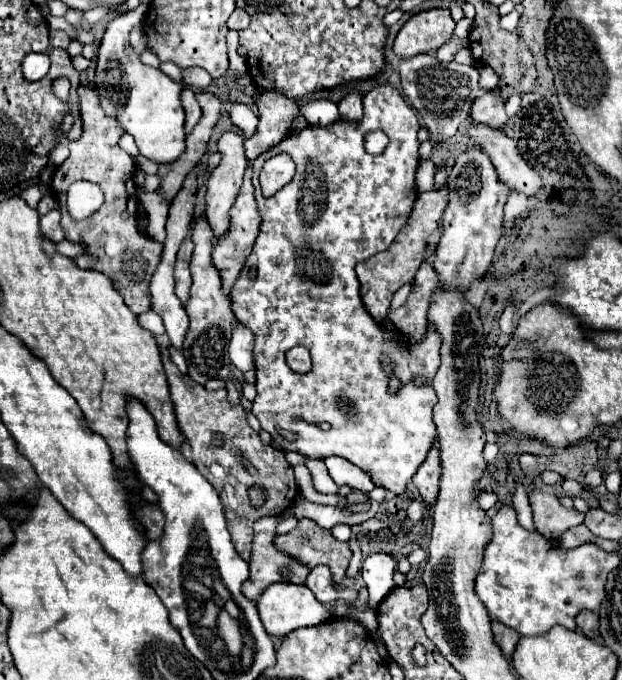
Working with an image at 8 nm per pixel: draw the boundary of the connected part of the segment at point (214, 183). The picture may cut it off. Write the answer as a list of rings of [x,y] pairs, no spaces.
[[[238,129],[224,131],[218,141],[218,151],[220,151],[222,159],[220,159],[220,165],[210,173],[210,187],[206,193],[206,217],[208,217],[210,227],[214,229],[216,237],[220,237],[228,229],[228,223],[230,223],[228,211],[234,205],[234,197],[238,195],[238,189],[242,185],[242,177],[244,177],[244,171],[248,165],[248,159],[244,153],[244,135],[240,135]]]

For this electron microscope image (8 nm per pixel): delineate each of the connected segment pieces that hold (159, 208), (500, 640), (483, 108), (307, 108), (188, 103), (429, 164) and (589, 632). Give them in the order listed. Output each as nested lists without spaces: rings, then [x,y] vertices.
[[[142,191],[140,193],[140,203],[144,205],[146,213],[148,213],[148,235],[154,237],[154,241],[162,243],[164,245],[164,239],[166,239],[166,219],[168,219],[168,205],[170,201],[162,195],[162,191]]]
[[[492,621],[492,631],[494,631],[494,641],[502,649],[504,657],[512,663],[512,655],[516,651],[516,645],[520,641],[520,635],[514,633],[514,629],[506,625],[498,625],[498,621]]]
[[[498,89],[482,91],[482,95],[472,105],[472,121],[500,127],[508,121],[508,115],[504,111],[504,97]]]
[[[310,99],[300,103],[300,115],[310,125],[330,125],[340,119],[336,103],[330,99]]]
[[[184,87],[184,91],[182,91],[182,105],[184,105],[184,111],[186,111],[184,133],[190,135],[192,129],[196,127],[196,123],[200,121],[200,115],[202,115],[200,105],[198,105],[198,101],[196,101],[196,97],[194,97],[194,91],[192,91],[190,87]]]
[[[430,159],[421,161],[416,171],[416,189],[418,193],[430,191],[434,187],[436,167]]]
[[[582,609],[582,611],[576,615],[576,623],[578,623],[580,631],[582,631],[586,637],[594,639],[594,637],[598,635],[598,615],[596,615],[596,613]]]

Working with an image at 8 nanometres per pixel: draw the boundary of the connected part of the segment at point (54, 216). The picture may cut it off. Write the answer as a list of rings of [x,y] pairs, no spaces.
[[[52,209],[44,217],[40,217],[40,229],[42,229],[42,235],[52,239],[54,243],[60,243],[62,239],[66,239],[64,231],[60,227],[60,211],[58,209]]]

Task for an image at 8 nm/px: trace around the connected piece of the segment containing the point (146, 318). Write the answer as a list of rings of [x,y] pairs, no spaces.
[[[150,311],[150,313],[140,313],[138,315],[138,321],[142,323],[142,327],[146,327],[148,331],[152,331],[154,335],[164,335],[164,325],[162,325],[162,319]]]

